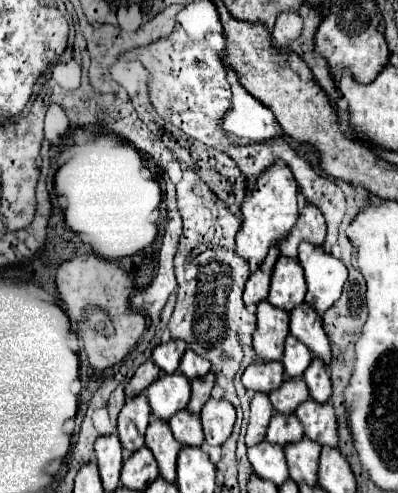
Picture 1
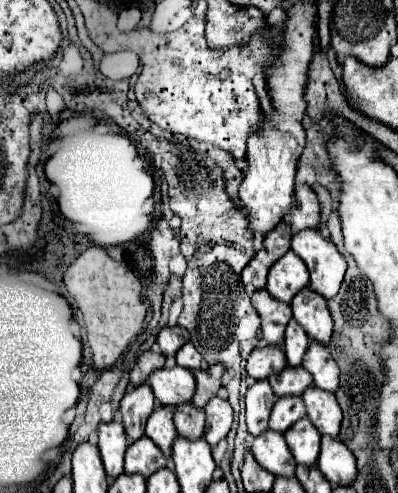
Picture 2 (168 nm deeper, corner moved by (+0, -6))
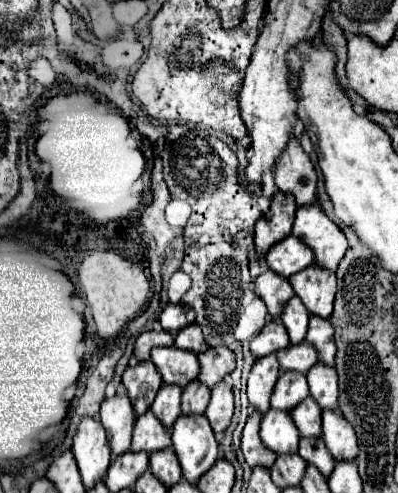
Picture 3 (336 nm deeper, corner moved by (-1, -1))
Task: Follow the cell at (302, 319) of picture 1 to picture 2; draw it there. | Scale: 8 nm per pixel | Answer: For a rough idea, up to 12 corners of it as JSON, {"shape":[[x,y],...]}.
{"shape":[[302,288],[290,302],[312,340],[330,342],[332,316],[326,300]]}

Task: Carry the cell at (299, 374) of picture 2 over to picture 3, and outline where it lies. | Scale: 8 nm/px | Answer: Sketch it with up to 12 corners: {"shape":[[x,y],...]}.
{"shape":[[305,341],[277,351],[281,371],[303,375],[319,361]]}

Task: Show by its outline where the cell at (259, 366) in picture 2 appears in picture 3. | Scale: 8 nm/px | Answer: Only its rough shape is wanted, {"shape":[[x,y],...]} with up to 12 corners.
{"shape":[[269,321],[249,343],[259,359],[289,345],[281,321]]}

